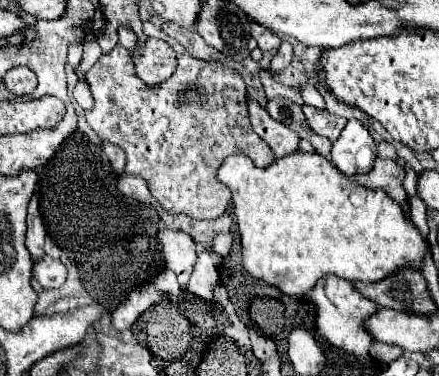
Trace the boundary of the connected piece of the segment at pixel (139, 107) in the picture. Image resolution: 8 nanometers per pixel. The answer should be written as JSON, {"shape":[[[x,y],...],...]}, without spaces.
{"shape":[[[143,23],[143,32],[147,37],[154,37],[166,41],[177,53],[177,69],[175,73],[155,85],[147,87],[137,75],[133,67],[133,59],[123,45],[115,45],[111,53],[101,55],[97,63],[85,73],[93,95],[93,109],[85,111],[87,123],[97,131],[101,139],[119,145],[127,155],[125,173],[127,175],[141,175],[149,183],[151,195],[161,203],[167,213],[183,213],[193,219],[217,219],[223,215],[231,205],[231,191],[221,185],[217,179],[217,169],[221,163],[235,153],[245,153],[257,167],[267,167],[275,161],[271,147],[253,131],[247,113],[247,91],[241,75],[225,65],[215,61],[201,61],[191,57],[173,38],[157,29],[153,23]]]}

